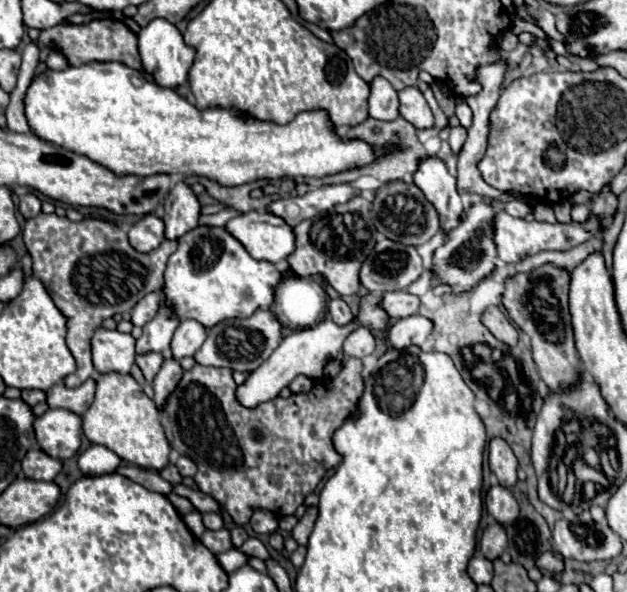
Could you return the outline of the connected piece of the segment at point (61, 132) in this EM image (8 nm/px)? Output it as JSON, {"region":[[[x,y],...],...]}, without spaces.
{"region":[[[92,61],[80,67],[68,67],[64,71],[46,69],[28,85],[24,95],[24,113],[36,137],[84,155],[114,175],[204,175],[220,185],[232,187],[256,179],[278,179],[286,175],[326,177],[374,161],[374,153],[368,145],[364,145],[364,141],[342,141],[334,133],[334,127],[324,111],[304,111],[288,125],[246,119],[234,109],[198,111],[176,91],[150,83],[140,71],[130,69],[124,63]]]}

